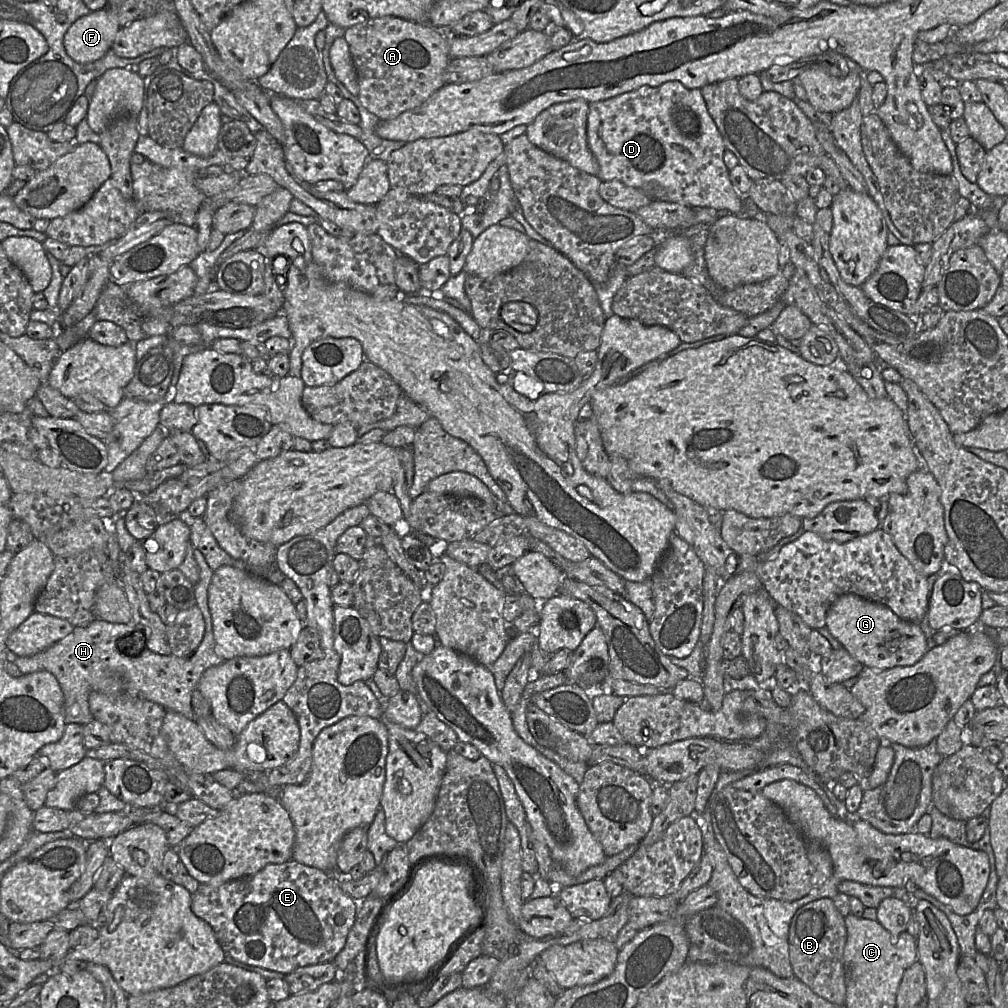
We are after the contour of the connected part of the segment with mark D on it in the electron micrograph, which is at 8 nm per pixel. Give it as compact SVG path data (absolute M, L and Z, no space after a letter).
M679 81L658 87L642 86L613 98L589 103L588 146L599 164L597 177L602 181L619 180L627 186L643 189L652 200L674 202L691 208L714 208L719 212L742 215L745 196L733 187L723 161L725 145L711 118L701 89L688 89Z

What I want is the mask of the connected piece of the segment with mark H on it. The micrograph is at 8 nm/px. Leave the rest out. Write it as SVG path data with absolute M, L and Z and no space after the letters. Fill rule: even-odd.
M194 548L193 556L199 569L199 580L195 585L195 599L205 621L205 632L200 645L190 656L161 655L146 647L140 650L142 641L145 645L145 634L142 631L136 631L130 636L130 622L110 623L94 620L87 626L75 627L71 634L39 653L16 658L14 664L22 675L45 670L56 678L64 696L66 724L85 725L94 720L88 704L88 697L92 691L107 695L127 694L130 697L146 699L160 704L166 710L177 712L196 721L191 706L192 693L197 689L204 671L220 665L225 660L215 652L212 618L208 606L208 588L214 571L207 564L201 551ZM123 638L128 638L123 642L124 652L128 655L139 653L139 656L128 658L126 655L119 654L115 645Z

